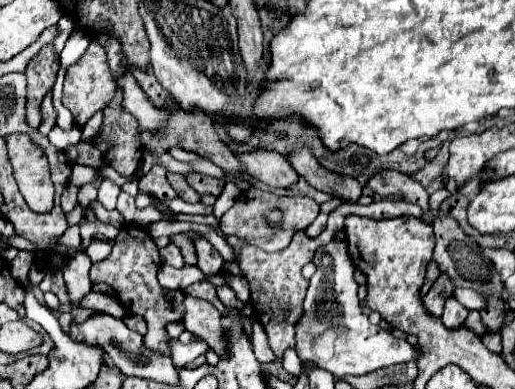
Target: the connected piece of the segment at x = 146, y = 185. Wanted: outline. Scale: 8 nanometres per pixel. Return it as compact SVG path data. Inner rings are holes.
M151 169L145 177L139 179L139 193L149 193L163 201L177 197L177 193L171 189L171 185L167 185L165 173L167 173L165 169Z

